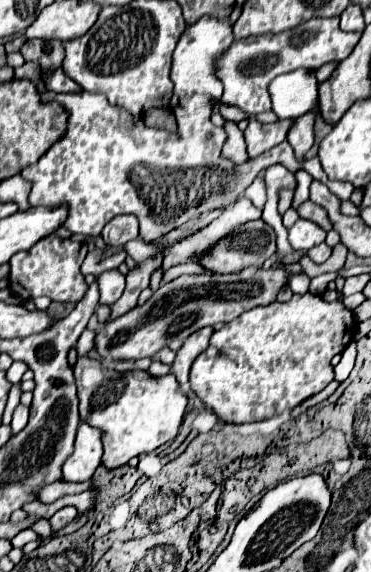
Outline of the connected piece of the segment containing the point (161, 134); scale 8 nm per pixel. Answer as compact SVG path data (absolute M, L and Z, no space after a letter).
M202 16L182 32L174 50L170 74L174 80L170 108L178 120L176 134L148 128L140 116L108 104L104 94L44 92L44 102L62 104L68 110L70 120L66 136L58 140L38 164L22 170L22 176L32 182L30 206L68 204L70 214L64 228L90 236L98 236L104 224L114 216L134 214L142 228L142 240L150 244L204 212L234 204L270 164L282 164L292 174L306 170L314 180L326 184L340 200L348 200L354 190L352 184L330 180L322 172L318 156L296 160L288 142L282 142L244 164L234 164L222 156L226 130L216 128L210 122L212 106L222 96L222 84L214 80L214 60L232 42L234 34L228 18L216 20L212 16Z

